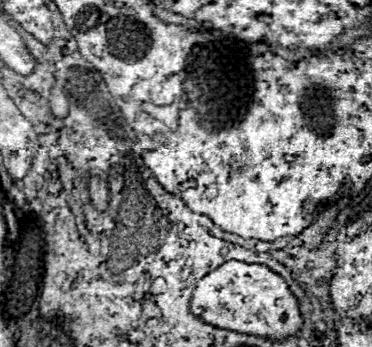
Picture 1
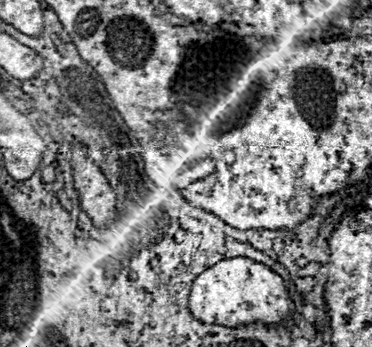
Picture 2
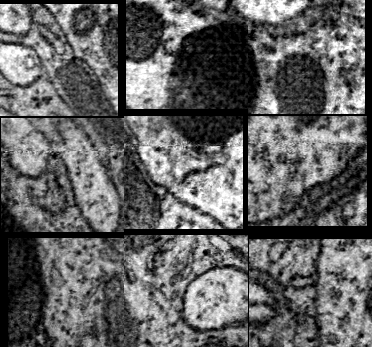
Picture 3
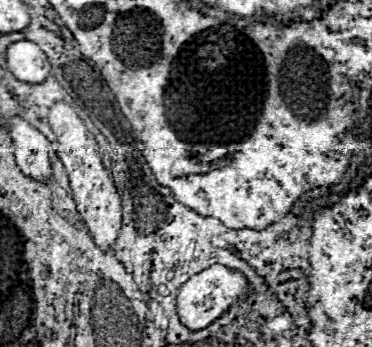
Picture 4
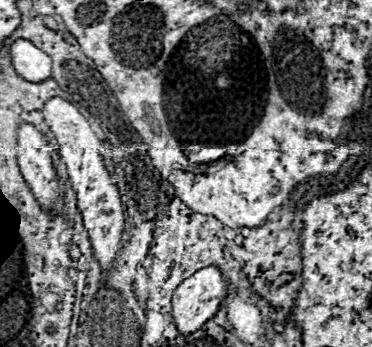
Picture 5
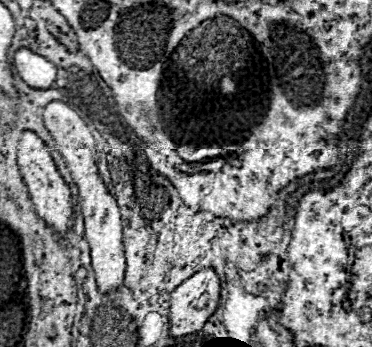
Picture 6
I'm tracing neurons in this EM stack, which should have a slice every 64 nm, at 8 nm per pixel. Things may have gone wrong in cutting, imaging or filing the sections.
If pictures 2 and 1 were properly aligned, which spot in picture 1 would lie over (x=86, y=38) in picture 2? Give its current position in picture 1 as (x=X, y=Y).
(x=87, y=36)

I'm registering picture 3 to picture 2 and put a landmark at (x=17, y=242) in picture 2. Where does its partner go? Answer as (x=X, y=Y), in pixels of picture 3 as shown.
(x=26, y=245)

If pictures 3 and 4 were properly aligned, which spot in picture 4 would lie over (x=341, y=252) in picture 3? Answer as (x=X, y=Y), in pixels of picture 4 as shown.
(x=341, y=244)

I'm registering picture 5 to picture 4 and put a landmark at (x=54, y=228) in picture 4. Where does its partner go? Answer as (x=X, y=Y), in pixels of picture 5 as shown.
(x=54, y=230)

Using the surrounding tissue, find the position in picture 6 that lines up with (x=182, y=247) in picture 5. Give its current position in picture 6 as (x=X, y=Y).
(x=183, y=249)

